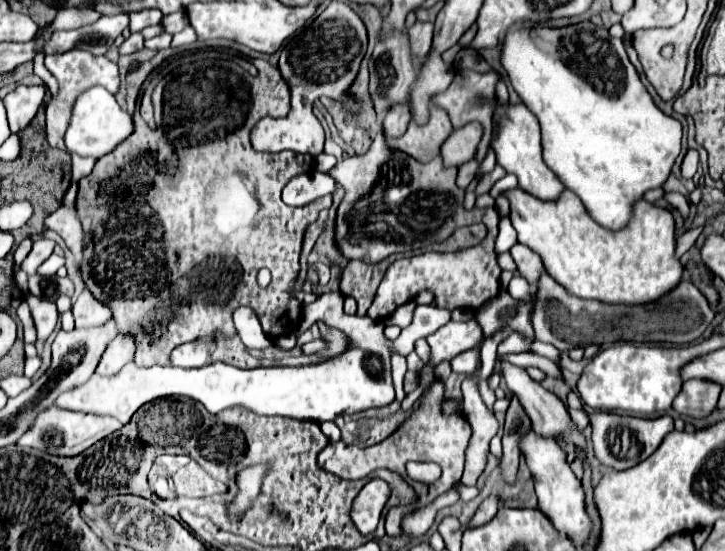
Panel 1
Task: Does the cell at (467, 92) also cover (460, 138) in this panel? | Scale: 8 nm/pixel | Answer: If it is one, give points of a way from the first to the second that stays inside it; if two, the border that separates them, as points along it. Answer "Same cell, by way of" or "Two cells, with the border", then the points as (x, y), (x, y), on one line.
Two cells, with the border (454, 128), (464, 127), (467, 123), (473, 121), (478, 121), (482, 128), (484, 128), (484, 135), (477, 145), (476, 155), (473, 159)

